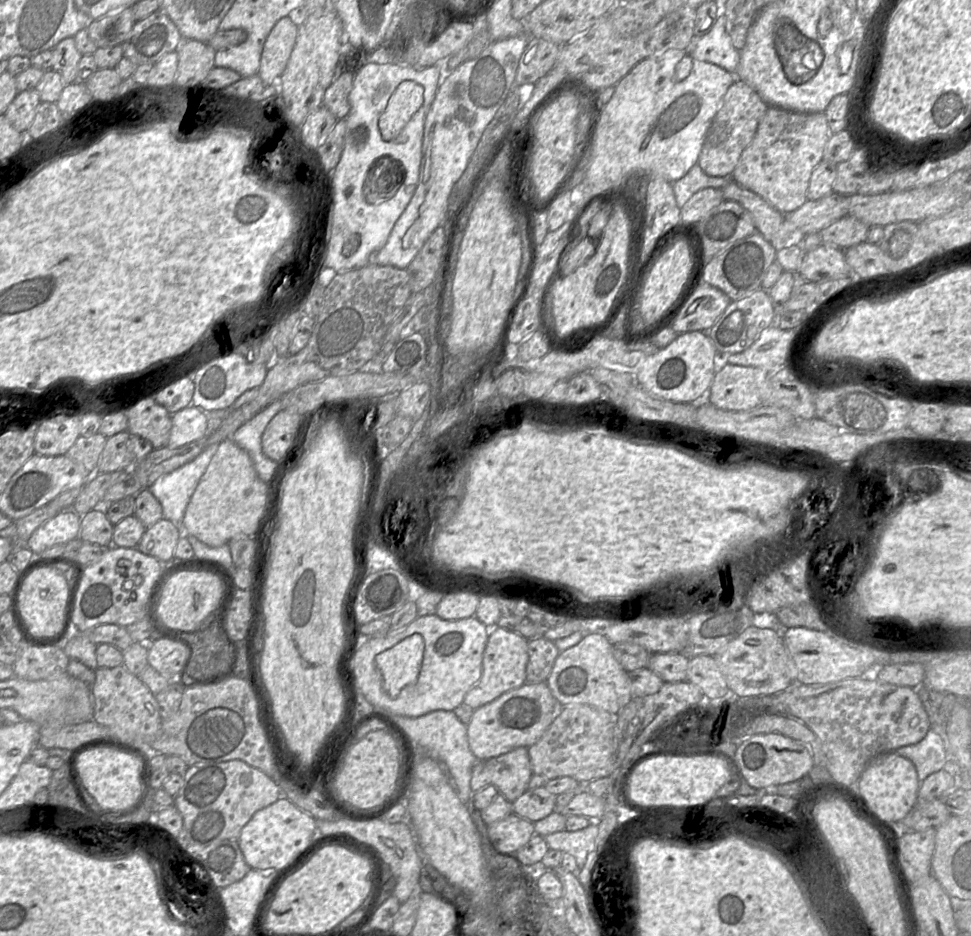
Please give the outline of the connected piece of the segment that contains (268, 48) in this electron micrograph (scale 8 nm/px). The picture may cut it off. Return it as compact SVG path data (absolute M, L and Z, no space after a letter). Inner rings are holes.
M289 16L282 17L273 26L264 43L258 70L264 84L275 85L285 70L297 32L297 25Z

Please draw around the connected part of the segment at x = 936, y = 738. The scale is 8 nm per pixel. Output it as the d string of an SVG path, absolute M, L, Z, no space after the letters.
M932 729L920 742L900 747L895 752L914 764L920 782L942 770L946 763L944 740Z

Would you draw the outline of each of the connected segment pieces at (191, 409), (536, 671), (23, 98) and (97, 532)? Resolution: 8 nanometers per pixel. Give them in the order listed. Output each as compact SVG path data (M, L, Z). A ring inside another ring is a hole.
M192 404L172 414L172 428L166 446L175 449L205 437L207 424L207 417Z
M546 638L529 639L526 683L546 681L559 653L558 648L551 640Z
M36 89L19 92L4 113L7 120L21 133L26 133L35 119L41 103Z
M97 507L81 517L79 538L103 547L112 546L114 525L109 521L105 509Z

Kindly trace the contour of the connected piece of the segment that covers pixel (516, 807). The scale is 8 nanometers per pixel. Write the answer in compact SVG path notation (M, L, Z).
M544 786L528 789L512 802L512 813L536 822L555 810L556 796Z

